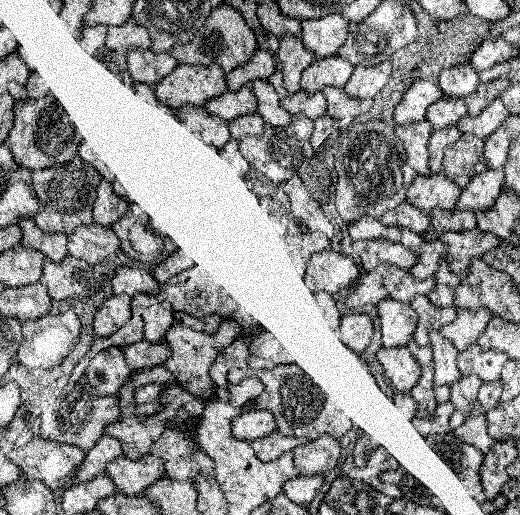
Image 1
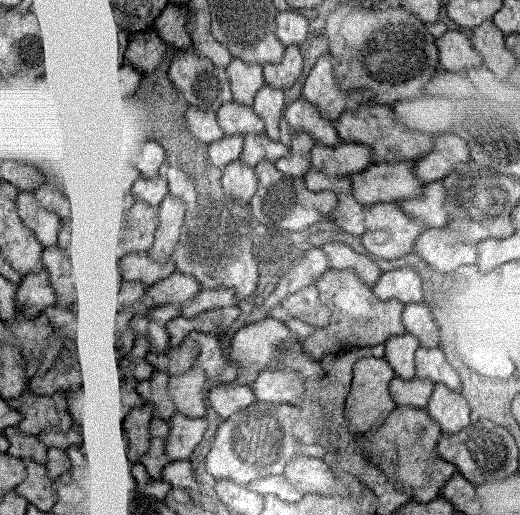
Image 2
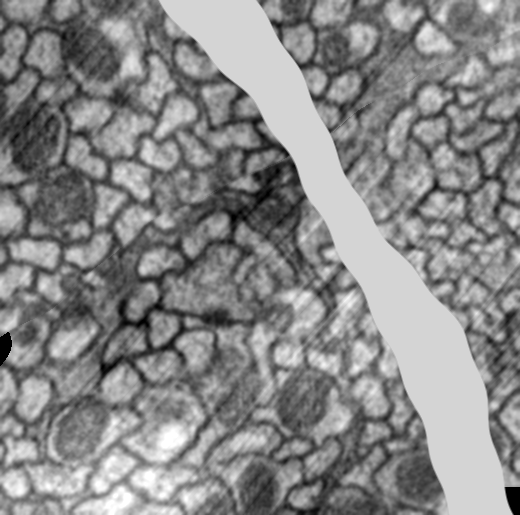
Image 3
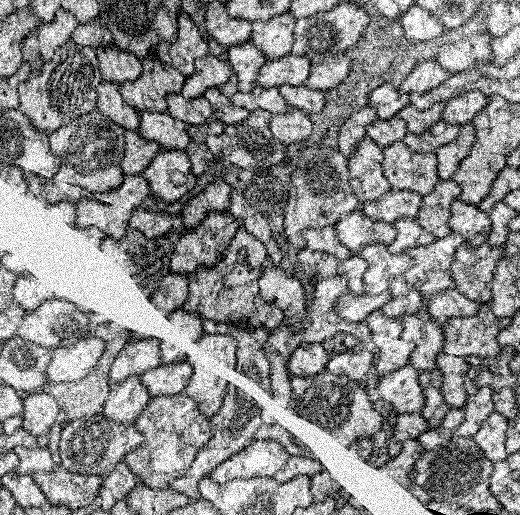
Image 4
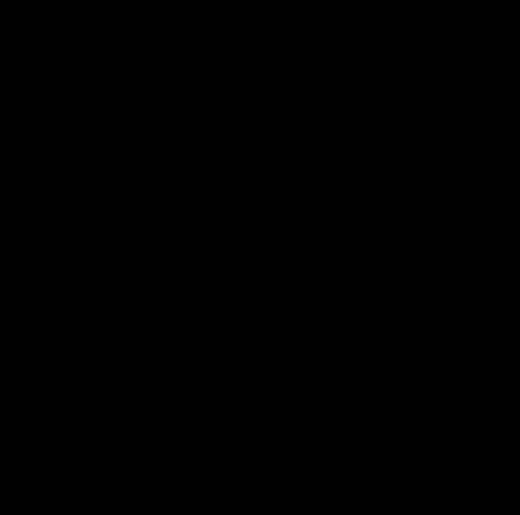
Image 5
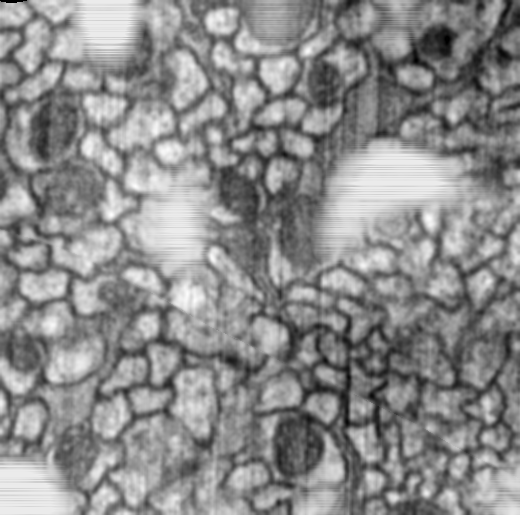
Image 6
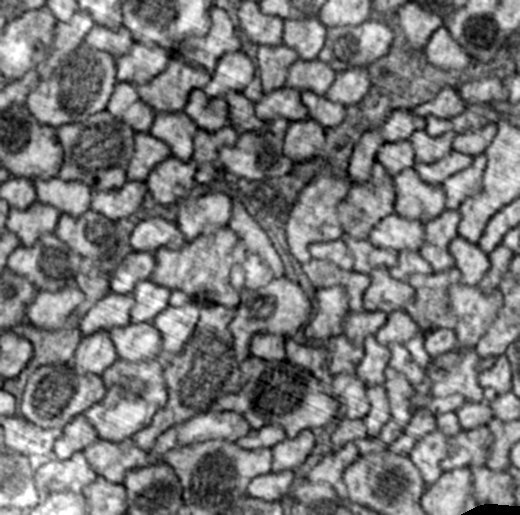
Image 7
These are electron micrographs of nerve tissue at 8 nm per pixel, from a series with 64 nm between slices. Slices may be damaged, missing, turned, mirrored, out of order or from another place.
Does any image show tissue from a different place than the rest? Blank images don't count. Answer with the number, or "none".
none

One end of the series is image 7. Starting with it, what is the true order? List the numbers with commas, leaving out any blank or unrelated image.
7, 3, 4, 2, 6, 1

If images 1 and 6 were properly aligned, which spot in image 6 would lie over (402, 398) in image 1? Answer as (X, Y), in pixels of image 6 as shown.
(370, 470)

